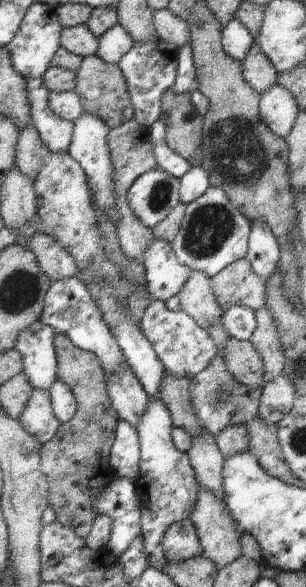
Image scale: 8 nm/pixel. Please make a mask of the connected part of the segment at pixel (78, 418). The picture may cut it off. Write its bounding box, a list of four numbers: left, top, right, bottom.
[40,334,118,539]

